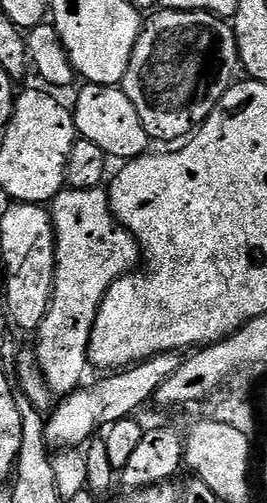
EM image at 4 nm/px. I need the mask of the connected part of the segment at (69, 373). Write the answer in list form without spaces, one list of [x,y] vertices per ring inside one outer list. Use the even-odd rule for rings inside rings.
[[[103,187],[62,190],[51,201],[50,211],[56,231],[56,269],[52,301],[34,333],[34,353],[51,391],[67,394],[81,387],[80,379],[84,371],[89,371],[88,339],[102,298],[106,298],[106,290],[110,290],[115,280],[137,267],[140,247],[113,217]]]

